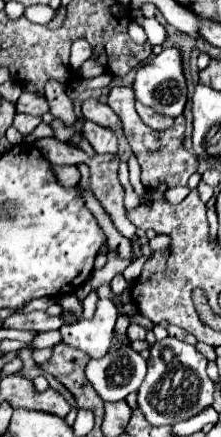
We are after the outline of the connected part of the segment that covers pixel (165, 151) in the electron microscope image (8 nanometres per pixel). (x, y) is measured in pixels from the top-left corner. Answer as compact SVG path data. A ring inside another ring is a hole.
M113 87L109 93L109 107L117 113L117 117L123 121L123 131L133 147L133 153L139 159L141 165L141 181L149 187L159 187L161 191L167 191L175 185L187 185L187 179L197 171L199 159L197 155L191 155L185 145L185 117L175 117L173 125L167 131L155 131L147 127L141 117L135 111L135 93L131 87Z

